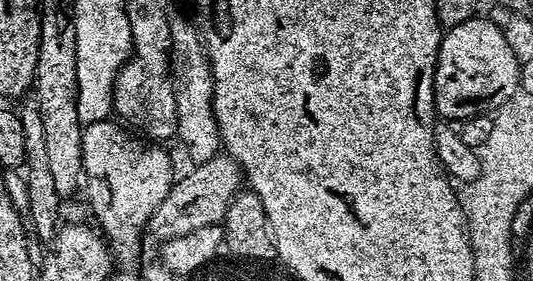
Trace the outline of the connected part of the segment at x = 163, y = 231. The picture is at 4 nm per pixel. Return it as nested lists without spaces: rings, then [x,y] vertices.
[[[217,155],[208,161],[201,161],[184,178],[173,184],[170,195],[162,199],[158,211],[154,211],[150,222],[150,233],[160,237],[161,242],[184,236],[223,222],[226,211],[232,206],[242,189],[242,170],[233,157]]]

